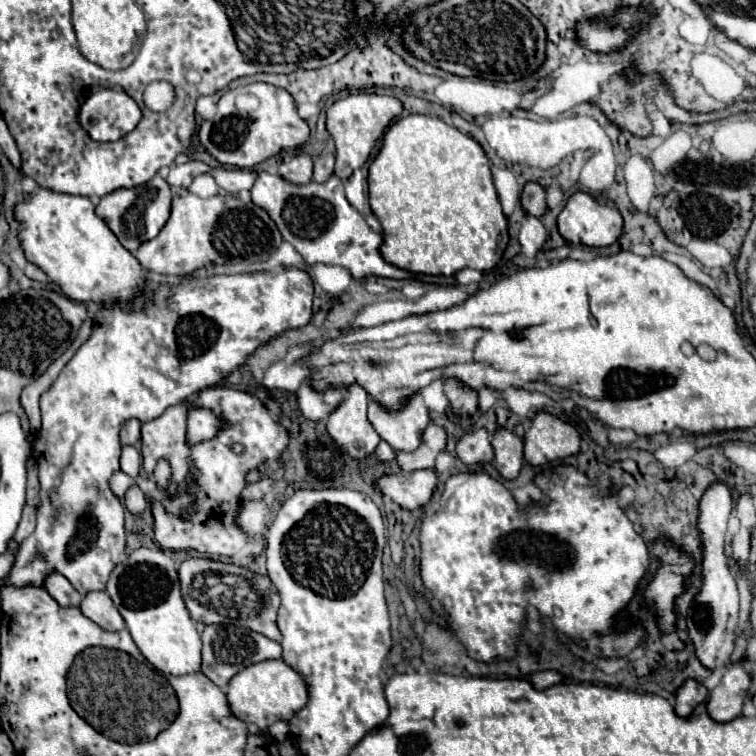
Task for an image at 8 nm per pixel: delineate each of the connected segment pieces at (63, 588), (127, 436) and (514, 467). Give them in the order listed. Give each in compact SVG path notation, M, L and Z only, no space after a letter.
M51 572L45 576L43 588L61 604L61 606L79 606L81 604L81 594L71 586L71 582L61 576L59 572Z
M125 420L125 424L121 426L119 432L121 444L137 444L137 440L141 438L141 422L139 420Z
M497 428L497 432L491 436L491 446L499 474L507 480L517 478L523 466L523 440L507 428Z

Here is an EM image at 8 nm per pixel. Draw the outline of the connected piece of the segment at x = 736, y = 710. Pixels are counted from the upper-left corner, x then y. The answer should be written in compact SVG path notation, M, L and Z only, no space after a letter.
M736 661L727 668L719 686L711 692L707 710L713 720L729 722L741 714L741 706L747 696L745 688L739 688L739 678L741 682L747 680L747 686L751 686L751 674L745 670L741 661Z

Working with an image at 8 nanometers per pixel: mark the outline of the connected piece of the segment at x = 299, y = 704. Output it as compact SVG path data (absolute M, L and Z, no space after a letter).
M265 660L243 668L229 680L227 702L233 716L257 726L259 730L267 730L277 720L289 720L307 704L307 686L303 678L283 660Z

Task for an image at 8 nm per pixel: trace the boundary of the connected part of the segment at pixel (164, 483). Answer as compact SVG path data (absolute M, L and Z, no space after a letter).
M161 458L151 474L151 480L157 484L159 490L165 490L169 486L169 480L171 480L171 466L165 458Z

